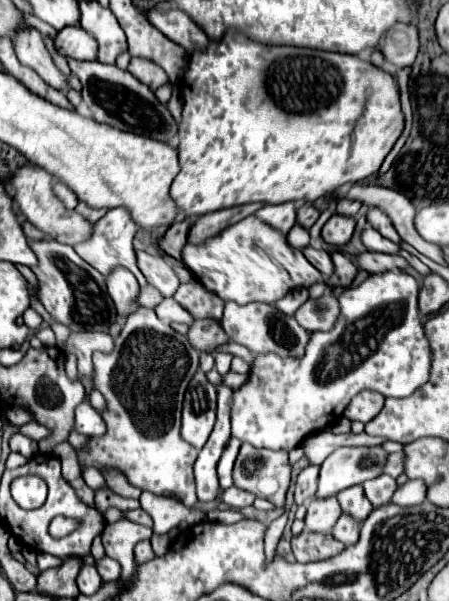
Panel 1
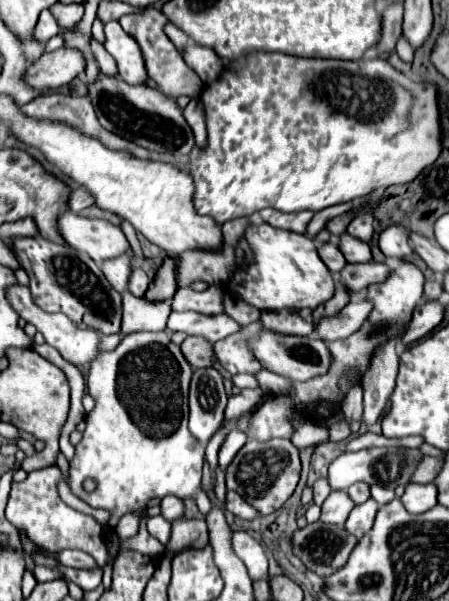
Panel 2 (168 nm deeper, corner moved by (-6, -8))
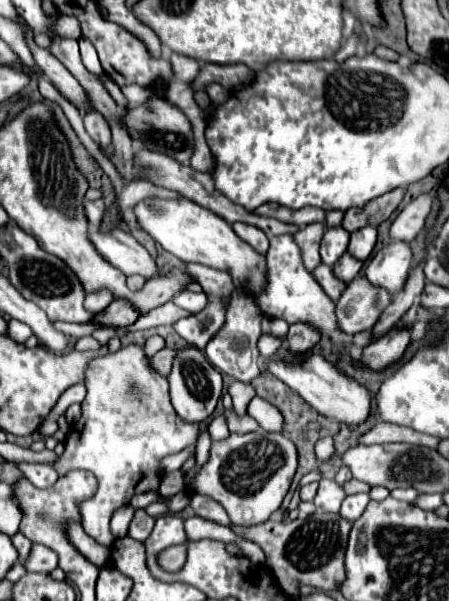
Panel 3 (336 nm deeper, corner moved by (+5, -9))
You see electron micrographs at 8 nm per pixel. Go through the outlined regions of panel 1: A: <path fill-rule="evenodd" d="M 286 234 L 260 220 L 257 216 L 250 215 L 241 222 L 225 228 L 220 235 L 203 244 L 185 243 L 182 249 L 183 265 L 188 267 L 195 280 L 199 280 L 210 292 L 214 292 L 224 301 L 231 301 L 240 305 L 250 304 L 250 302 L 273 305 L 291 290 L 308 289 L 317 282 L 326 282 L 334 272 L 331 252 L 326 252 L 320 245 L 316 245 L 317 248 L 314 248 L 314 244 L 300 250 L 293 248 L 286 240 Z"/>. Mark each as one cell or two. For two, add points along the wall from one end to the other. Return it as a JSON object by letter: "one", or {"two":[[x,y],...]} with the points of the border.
{"A":{"two":[[302,249],[303,255],[321,273],[325,281]]}}

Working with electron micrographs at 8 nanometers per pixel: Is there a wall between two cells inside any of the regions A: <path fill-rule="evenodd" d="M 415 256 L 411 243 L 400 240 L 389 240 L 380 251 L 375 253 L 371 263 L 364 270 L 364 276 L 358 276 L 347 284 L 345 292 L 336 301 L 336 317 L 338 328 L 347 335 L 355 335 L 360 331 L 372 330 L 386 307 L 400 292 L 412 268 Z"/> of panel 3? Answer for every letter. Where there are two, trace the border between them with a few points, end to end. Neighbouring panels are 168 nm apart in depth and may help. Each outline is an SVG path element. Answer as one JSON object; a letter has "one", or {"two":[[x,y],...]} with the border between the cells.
{"A":{"two":[[363,276],[371,283],[383,287],[393,296]]}}

